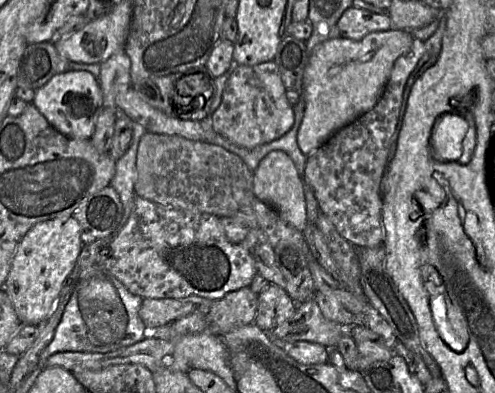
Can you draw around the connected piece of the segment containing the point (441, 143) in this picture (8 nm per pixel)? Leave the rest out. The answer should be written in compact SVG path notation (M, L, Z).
M457 113L443 114L437 120L432 131L431 144L441 160L469 162L467 150L463 150L463 140L468 128L467 119Z

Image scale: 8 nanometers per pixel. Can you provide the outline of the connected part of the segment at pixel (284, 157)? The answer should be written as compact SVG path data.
M271 151L260 161L253 176L253 191L257 199L276 210L288 225L299 231L305 229L308 222L302 178L293 160L286 152Z

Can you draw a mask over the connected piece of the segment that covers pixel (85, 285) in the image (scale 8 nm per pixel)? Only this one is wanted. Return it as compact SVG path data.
M93 265L78 278L53 339L41 352L38 367L45 368L47 359L58 352L108 353L143 340L150 330L139 317L142 301L108 271Z

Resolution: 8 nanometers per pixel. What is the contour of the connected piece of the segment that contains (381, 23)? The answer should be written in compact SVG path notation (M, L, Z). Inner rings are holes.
M352 5L341 15L337 26L342 38L360 40L369 33L391 29L391 23L387 13L376 13Z

